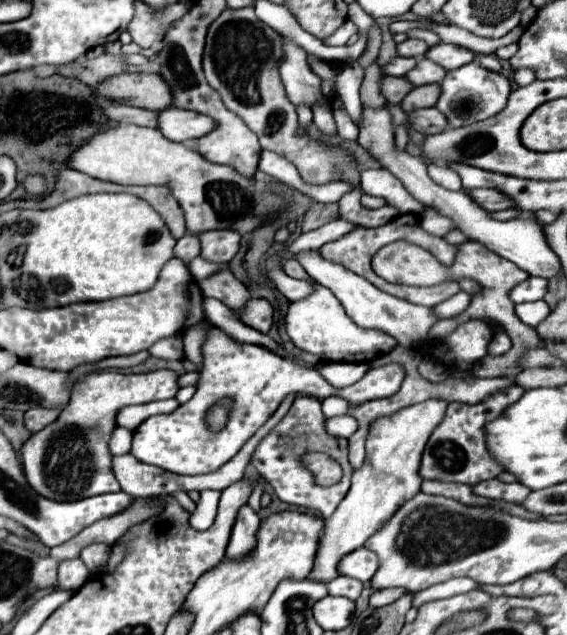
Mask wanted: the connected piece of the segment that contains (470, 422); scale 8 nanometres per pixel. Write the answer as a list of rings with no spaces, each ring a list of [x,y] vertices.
[[[511,387],[497,395],[491,395],[483,403],[467,405],[467,403],[449,403],[447,415],[441,421],[441,425],[431,433],[429,443],[423,453],[421,461],[421,477],[423,479],[439,479],[439,481],[455,481],[455,483],[467,483],[475,485],[483,479],[493,479],[499,473],[503,473],[503,467],[499,461],[487,451],[485,443],[485,425],[493,419],[497,419],[509,405],[513,405],[525,389]]]

